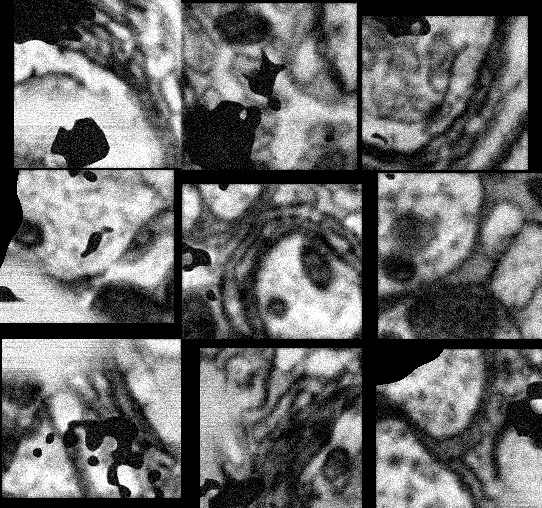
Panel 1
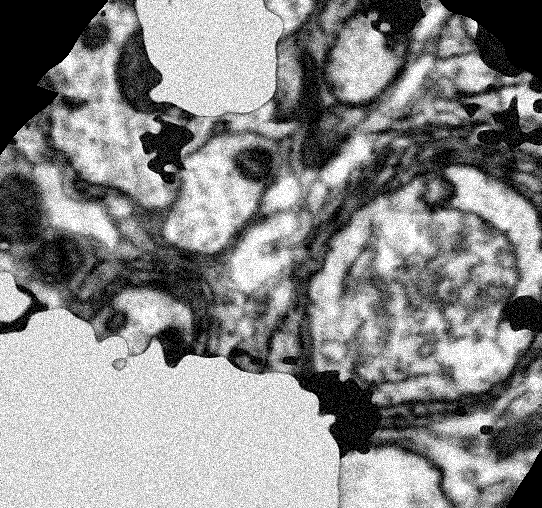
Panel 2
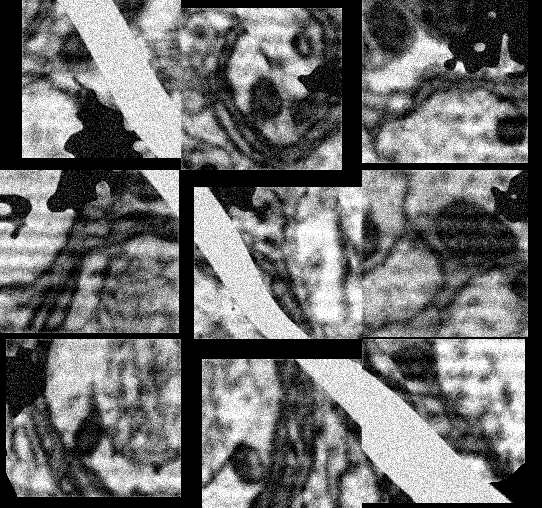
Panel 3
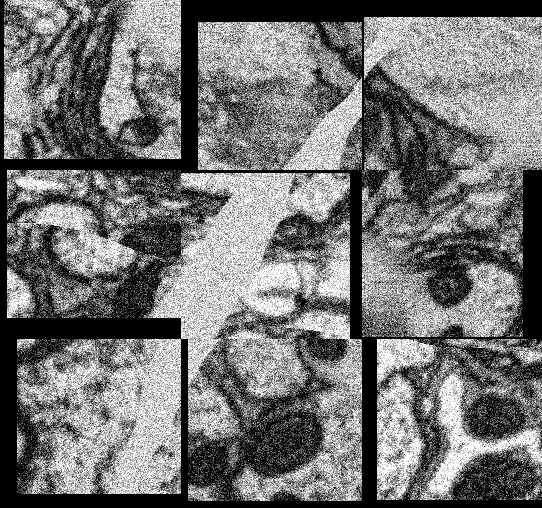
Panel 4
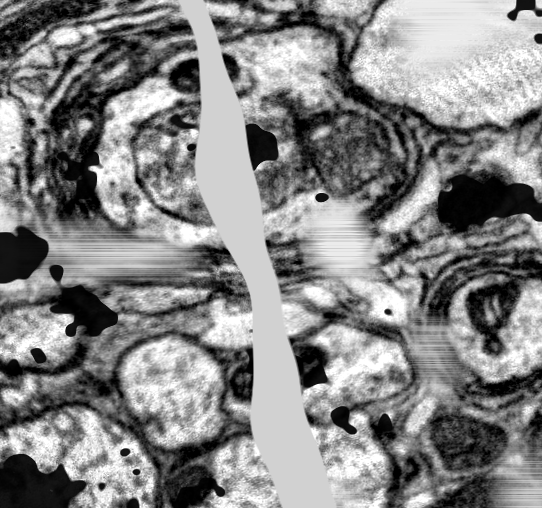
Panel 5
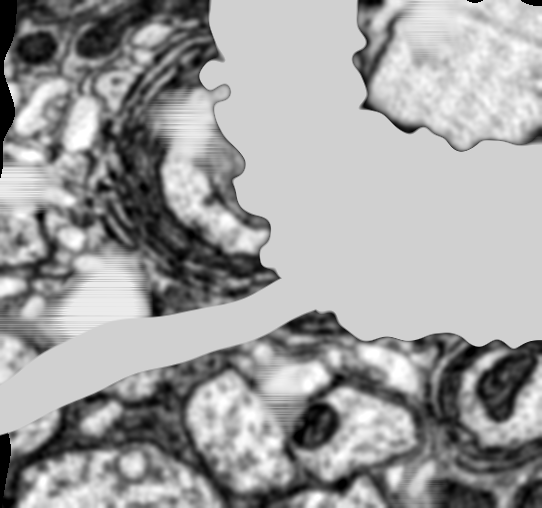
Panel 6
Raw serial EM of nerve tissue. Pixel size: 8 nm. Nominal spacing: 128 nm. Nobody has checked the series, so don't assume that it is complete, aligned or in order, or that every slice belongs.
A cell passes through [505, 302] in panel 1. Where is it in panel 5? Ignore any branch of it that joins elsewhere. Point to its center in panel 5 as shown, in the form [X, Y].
[178, 395]

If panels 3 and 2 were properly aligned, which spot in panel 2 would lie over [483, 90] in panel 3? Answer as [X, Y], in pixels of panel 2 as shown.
[55, 142]

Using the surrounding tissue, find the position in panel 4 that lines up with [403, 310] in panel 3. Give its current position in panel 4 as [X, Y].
[239, 350]

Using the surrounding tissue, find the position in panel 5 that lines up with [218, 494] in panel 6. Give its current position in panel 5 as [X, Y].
[149, 452]

